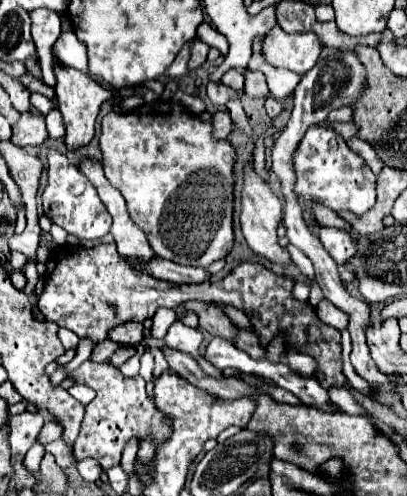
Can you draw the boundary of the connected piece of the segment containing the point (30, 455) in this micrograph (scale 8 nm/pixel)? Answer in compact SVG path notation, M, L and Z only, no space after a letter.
M39 439L33 443L33 447L27 451L27 455L25 455L25 459L23 459L23 463L25 463L25 467L31 471L31 473L35 473L37 469L39 469L39 465L41 465L41 457L45 455L45 447L39 443Z

